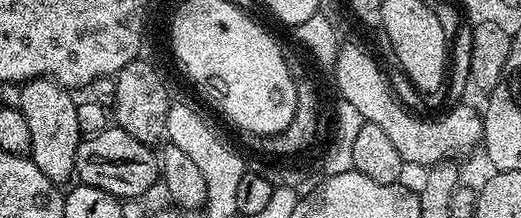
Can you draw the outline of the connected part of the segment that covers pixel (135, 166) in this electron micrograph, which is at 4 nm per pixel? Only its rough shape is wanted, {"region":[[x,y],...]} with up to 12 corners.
{"region":[[109,126],[81,139],[79,183],[121,201],[161,179],[153,145]]}

